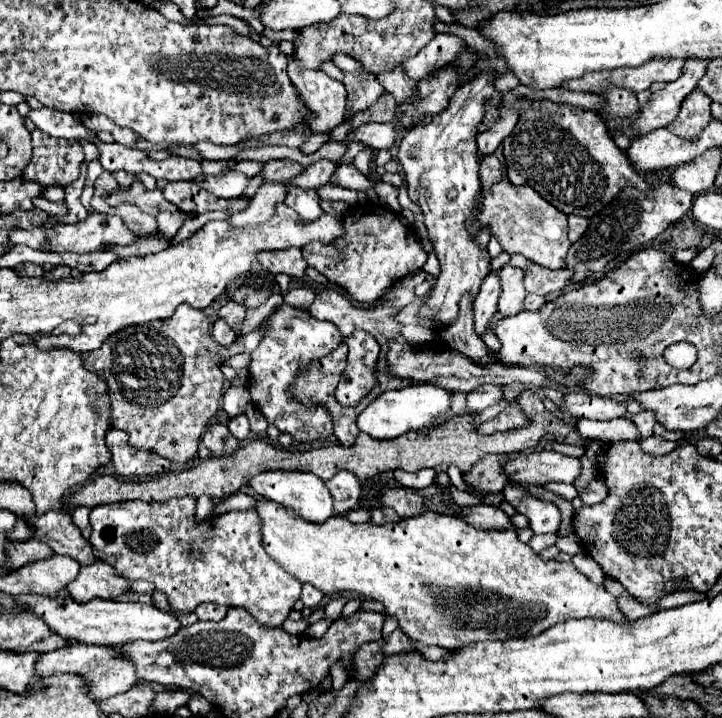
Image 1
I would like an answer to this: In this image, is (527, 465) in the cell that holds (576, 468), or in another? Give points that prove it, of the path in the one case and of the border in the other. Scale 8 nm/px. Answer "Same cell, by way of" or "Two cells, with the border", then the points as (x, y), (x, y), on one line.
Same cell, by way of (537, 466)

